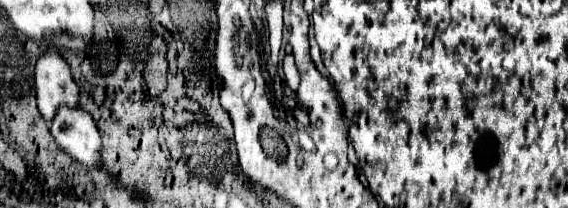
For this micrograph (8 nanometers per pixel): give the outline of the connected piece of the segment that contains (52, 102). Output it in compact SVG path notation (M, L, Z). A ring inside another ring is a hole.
M45 51L35 67L37 107L45 121L55 119L59 107L79 105L79 87L75 85L69 65L57 51Z

